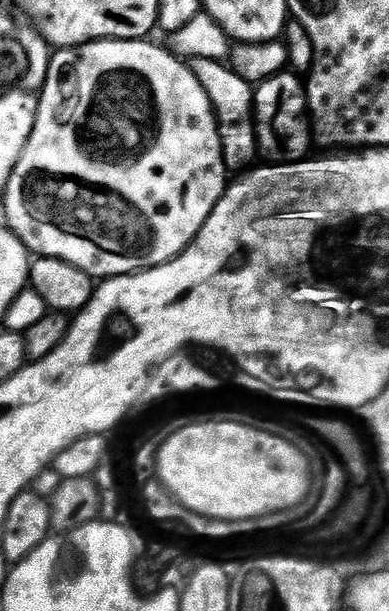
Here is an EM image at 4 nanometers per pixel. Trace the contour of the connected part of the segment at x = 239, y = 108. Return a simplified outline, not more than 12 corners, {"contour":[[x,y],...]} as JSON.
{"contour":[[229,63],[188,67],[214,108],[227,173],[260,156],[255,89]]}

